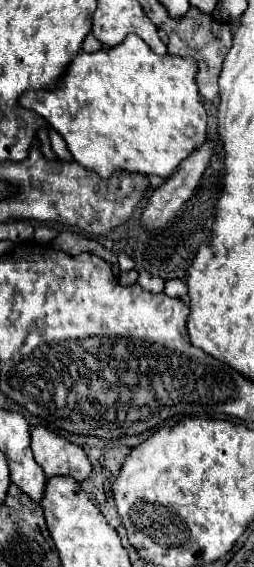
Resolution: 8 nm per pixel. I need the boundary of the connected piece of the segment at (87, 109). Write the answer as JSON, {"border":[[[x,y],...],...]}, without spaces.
{"border":[[[135,35],[125,37],[117,47],[101,49],[97,53],[81,51],[67,65],[57,87],[27,89],[21,95],[19,105],[47,119],[67,141],[73,159],[101,179],[109,179],[113,171],[169,177],[183,159],[205,143],[207,113],[195,85],[195,61],[189,57],[155,55],[145,41]]]}

